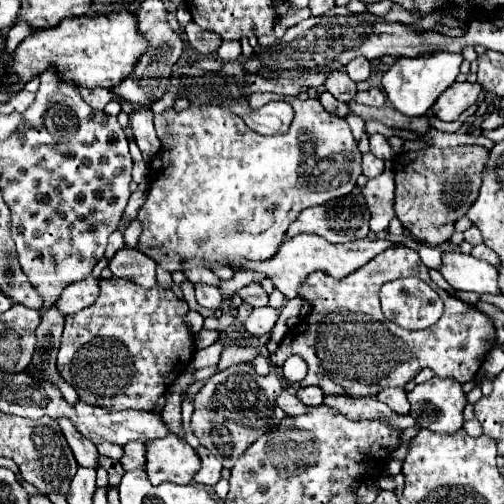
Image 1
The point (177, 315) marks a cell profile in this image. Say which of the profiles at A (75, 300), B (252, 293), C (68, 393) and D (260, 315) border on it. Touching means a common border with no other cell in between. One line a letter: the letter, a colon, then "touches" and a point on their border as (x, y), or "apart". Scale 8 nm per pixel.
A: touches (89, 305)
B: apart
C: touches (71, 385)
D: apart

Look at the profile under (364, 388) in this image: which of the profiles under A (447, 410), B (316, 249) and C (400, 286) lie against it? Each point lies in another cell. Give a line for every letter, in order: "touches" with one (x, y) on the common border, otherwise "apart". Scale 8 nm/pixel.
A: touches (449, 378)
B: touches (345, 275)
C: touches (401, 325)

